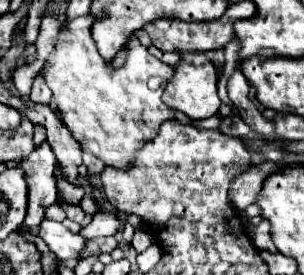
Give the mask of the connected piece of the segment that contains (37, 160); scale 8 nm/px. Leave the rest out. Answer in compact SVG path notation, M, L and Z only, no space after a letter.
M44 142L38 146L26 160L18 164L28 182L28 214L24 220L24 228L32 234L38 236L38 228L42 220L46 218L46 208L56 202L56 180L54 180L54 152L52 148Z

